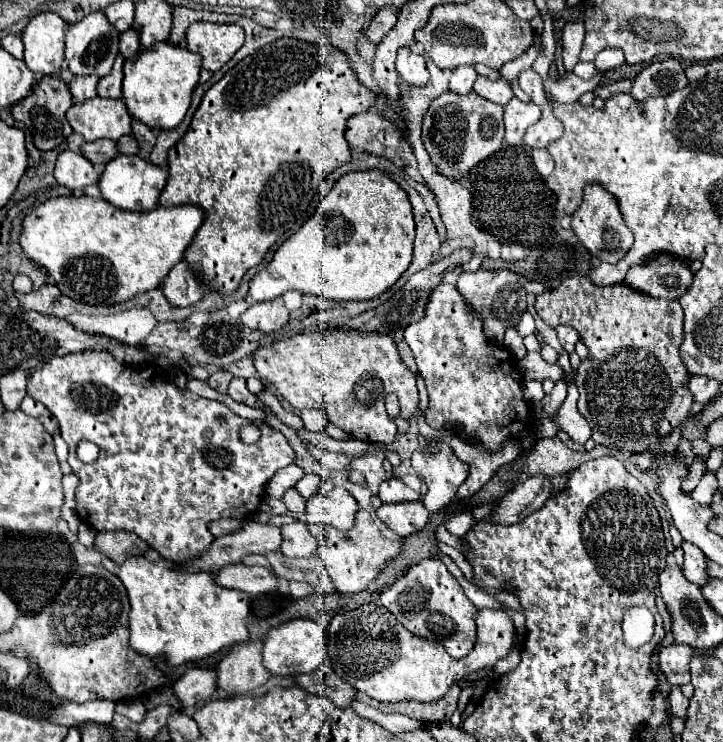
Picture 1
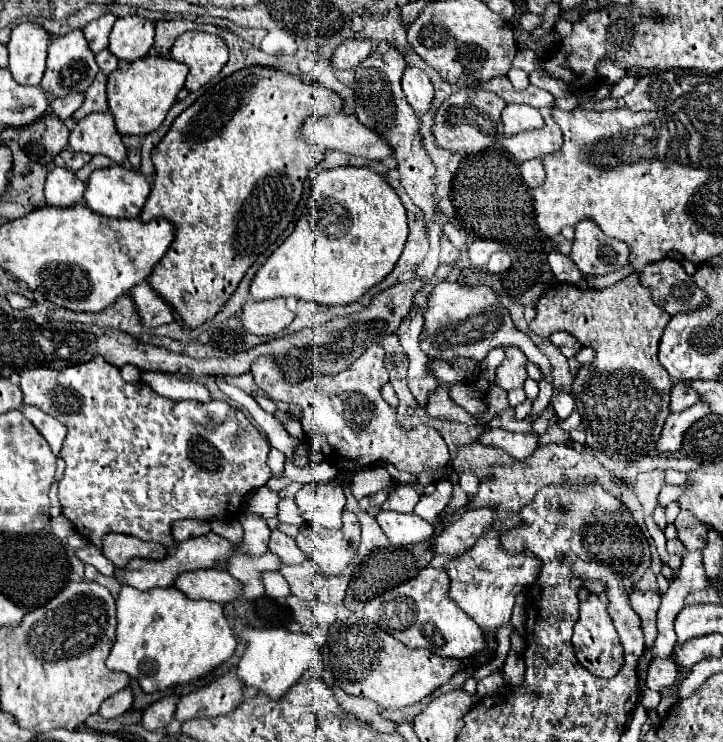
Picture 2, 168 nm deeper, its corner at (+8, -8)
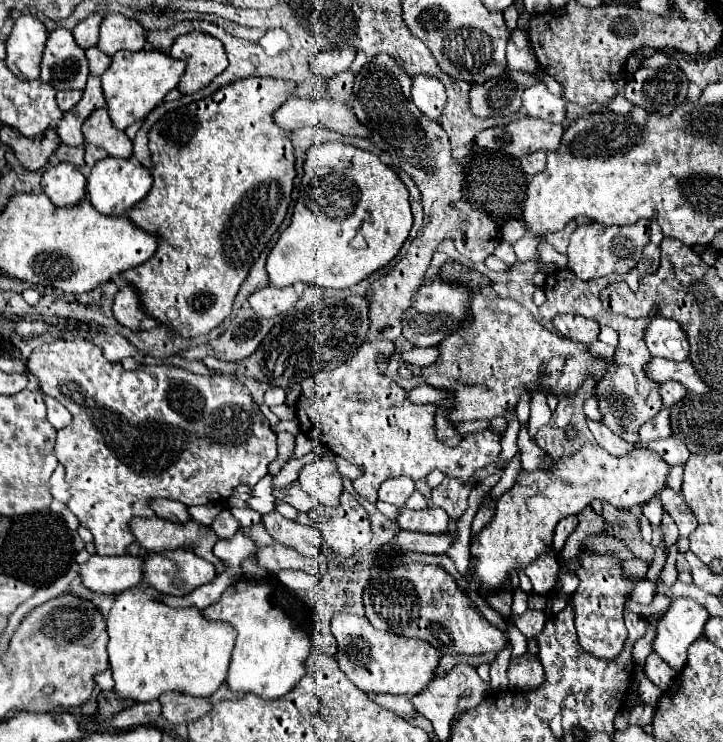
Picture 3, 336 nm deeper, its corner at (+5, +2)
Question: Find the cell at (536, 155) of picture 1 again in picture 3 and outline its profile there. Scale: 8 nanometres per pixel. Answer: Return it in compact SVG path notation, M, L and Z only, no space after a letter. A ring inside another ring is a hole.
M535 151L521 157L521 167L527 175L535 175L545 169L545 151Z

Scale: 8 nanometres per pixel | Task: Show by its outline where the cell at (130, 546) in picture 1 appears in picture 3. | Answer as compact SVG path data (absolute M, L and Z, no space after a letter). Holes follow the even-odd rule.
M133 517L129 521L129 529L135 535L135 541L139 543L139 547L145 549L147 553L151 553L151 551L159 553L159 551L169 551L169 549L193 551L197 557L213 563L217 575L223 572L223 563L217 557L213 557L213 553L211 553L213 545L219 539L215 537L215 533L209 527L205 527L197 521L179 525L179 523L159 519L159 517L153 517L153 519Z

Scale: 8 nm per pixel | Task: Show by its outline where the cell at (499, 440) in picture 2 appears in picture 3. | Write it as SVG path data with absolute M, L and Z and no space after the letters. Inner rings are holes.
M369 339L361 345L361 349L353 355L351 361L343 363L341 367L333 371L319 371L313 377L307 377L301 383L301 397L295 407L295 415L301 425L301 433L305 433L309 439L319 441L327 445L327 449L333 455L339 455L347 459L353 465L359 465L365 469L365 475L353 481L355 493L369 503L377 503L377 491L383 481L391 477L411 477L413 481L425 479L433 469L443 471L447 477L455 477L461 481L469 481L473 471L479 467L485 467L493 463L501 453L501 439L503 433L493 431L491 427L483 431L469 433L457 447L443 445L435 435L435 405L411 403L407 397L407 391L403 391L395 381L379 373L377 357L391 357L395 351L395 345L387 339Z

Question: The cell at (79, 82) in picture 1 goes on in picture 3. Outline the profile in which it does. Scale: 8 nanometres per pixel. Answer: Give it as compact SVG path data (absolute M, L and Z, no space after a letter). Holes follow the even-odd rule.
M75 89L75 91L57 91L57 105L59 105L59 109L65 113L65 111L69 111L71 107L75 107L75 103L81 99L81 93L83 91L79 91L79 89Z

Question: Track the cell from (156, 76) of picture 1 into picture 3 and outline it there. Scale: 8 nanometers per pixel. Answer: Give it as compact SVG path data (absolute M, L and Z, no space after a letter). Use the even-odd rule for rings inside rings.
M119 51L113 55L111 67L101 75L103 93L107 101L107 111L117 129L127 129L135 121L143 121L163 97L179 85L179 79L185 71L185 61L171 59L171 55L161 51Z

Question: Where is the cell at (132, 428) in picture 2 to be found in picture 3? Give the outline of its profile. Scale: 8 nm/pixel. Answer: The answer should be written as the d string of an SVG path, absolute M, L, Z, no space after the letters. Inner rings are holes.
M83 339L43 343L31 353L27 369L39 379L41 393L55 397L73 415L69 427L57 431L55 455L65 465L65 481L71 487L67 509L93 533L99 555L125 555L125 547L133 543L127 527L129 519L153 517L155 513L149 503L155 497L175 499L185 505L225 501L237 485L245 483L253 487L267 475L269 463L277 459L277 437L269 421L249 391L227 375L201 377L169 365L139 365L135 371L125 371L121 363L107 361L99 353L99 345ZM155 427L171 427L177 431L155 431ZM213 435L239 435L239 439L217 441Z

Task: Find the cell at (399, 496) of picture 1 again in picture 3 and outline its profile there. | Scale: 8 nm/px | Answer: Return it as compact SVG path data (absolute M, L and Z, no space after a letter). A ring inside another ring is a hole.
M395 477L383 483L383 487L379 489L379 501L391 503L395 507L403 507L413 491L415 491L415 483L411 479Z

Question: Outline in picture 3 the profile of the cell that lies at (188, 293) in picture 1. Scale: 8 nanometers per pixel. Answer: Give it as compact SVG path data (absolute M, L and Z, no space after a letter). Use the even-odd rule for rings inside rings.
M125 285L115 295L113 313L119 323L123 323L125 327L131 327L131 329L151 329L157 325L157 319L151 319L151 315L145 313L139 291L135 291L135 287L131 287L131 285Z

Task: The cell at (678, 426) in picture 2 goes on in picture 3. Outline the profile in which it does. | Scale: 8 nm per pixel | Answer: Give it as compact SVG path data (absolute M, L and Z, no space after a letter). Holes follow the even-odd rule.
M661 409L661 411L657 413L657 417L653 417L649 423L645 423L645 425L639 429L639 437L641 437L641 443L671 437L669 409Z

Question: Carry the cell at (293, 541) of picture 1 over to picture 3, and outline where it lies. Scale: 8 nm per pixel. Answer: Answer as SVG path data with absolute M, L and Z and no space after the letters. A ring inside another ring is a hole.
M277 511L267 513L263 517L263 523L265 523L267 533L275 539L275 543L293 547L305 557L317 555L321 551L323 537L321 537L319 529L315 529L315 527L301 525L297 521L289 521L289 519L281 517Z

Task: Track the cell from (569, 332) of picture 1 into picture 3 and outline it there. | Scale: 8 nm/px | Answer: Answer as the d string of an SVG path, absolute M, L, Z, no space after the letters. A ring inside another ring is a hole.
M559 315L553 319L553 327L571 341L583 341L585 345L591 345L597 341L599 335L599 323L585 319L581 315Z

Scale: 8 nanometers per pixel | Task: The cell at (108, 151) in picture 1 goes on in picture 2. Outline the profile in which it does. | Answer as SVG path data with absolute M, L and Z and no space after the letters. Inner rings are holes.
M64 149L64 151L60 153L60 157L62 157L64 165L66 165L70 171L78 171L78 169L84 167L86 163L90 163L90 159L92 159L88 153L76 153L76 151L70 151L70 149Z

